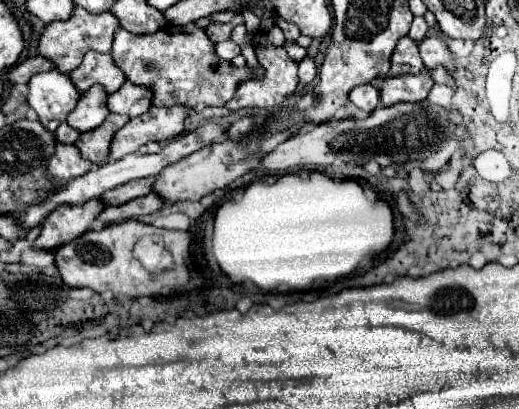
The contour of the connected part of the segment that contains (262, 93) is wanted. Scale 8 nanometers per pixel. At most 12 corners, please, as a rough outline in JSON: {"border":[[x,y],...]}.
{"border":[[263,34],[253,38],[261,80],[247,80],[226,103],[279,108],[297,88],[297,64]]}

